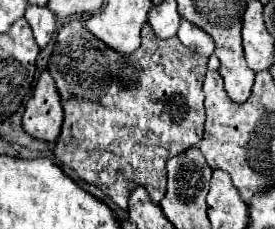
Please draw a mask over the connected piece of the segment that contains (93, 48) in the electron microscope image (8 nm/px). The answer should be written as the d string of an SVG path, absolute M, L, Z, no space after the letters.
M70 20L66 24L60 26L58 30L58 36L56 36L56 44L54 44L54 52L48 60L48 70L58 86L58 92L60 92L60 98L62 98L62 106L64 106L64 124L62 124L62 132L54 144L54 156L70 166L82 180L98 186L118 208L126 210L128 206L128 196L130 192L136 188L136 186L144 186L152 198L154 204L158 204L166 192L166 162L168 158L176 156L176 154L182 154L182 150L188 150L192 146L198 146L202 136L204 136L204 92L202 92L202 80L204 80L204 74L206 74L206 62L208 58L206 56L198 56L198 52L190 52L190 48L186 48L176 36L174 38L168 38L168 40L162 40L154 34L154 30L144 24L142 28L142 44L136 52L132 52L130 56L122 56L120 52L114 52L110 46L102 44L102 40L98 40L94 34L90 34L80 20Z

